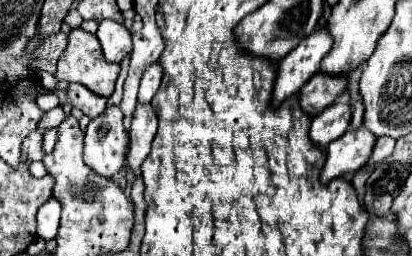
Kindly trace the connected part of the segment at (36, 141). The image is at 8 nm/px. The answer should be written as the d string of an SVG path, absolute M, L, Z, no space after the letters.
M35 129L23 140L21 163L23 161L39 161L39 159L43 159L43 134Z

